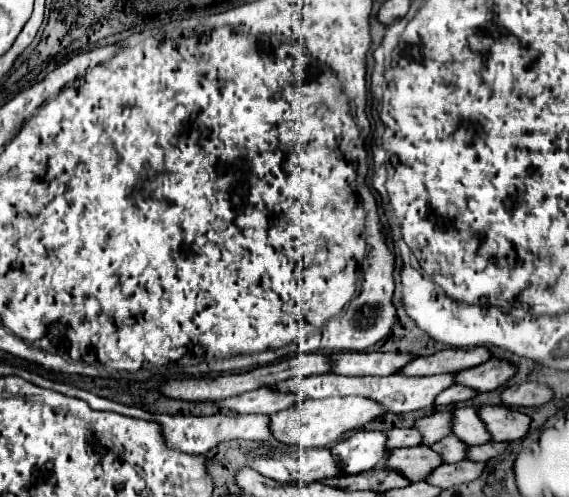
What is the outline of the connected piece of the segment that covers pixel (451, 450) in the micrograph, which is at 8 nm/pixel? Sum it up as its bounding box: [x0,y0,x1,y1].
[431,435,467,463]

